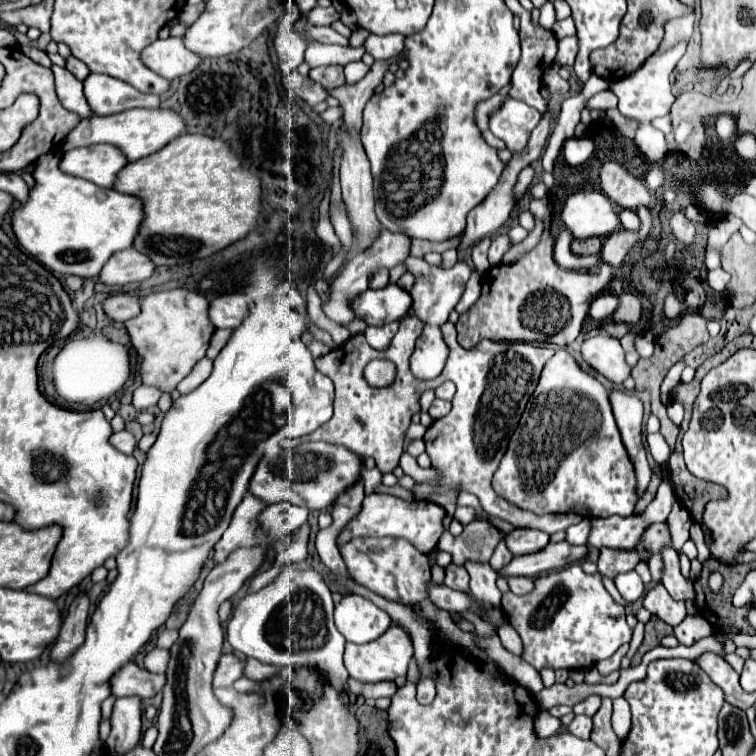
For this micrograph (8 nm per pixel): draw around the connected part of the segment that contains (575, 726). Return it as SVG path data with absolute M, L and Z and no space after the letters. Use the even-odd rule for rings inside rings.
M585 714L575 716L573 722L569 724L569 732L573 736L579 736L579 738L589 738L589 734L591 734L591 718L585 716Z

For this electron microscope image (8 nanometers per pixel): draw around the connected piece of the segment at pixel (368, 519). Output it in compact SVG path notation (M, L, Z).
M371 494L371 496L365 496L363 510L341 532L337 542L343 544L343 542L351 540L353 536L377 536L377 538L391 536L391 538L405 538L419 552L429 554L437 546L437 542L445 530L442 524L445 514L446 512L442 507L429 502L429 500L403 500L403 498L391 496L391 494Z

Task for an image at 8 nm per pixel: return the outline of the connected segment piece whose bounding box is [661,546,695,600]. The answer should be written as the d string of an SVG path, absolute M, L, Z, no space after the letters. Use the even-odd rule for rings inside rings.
M667 546L667 548L661 550L661 558L663 558L661 584L667 588L667 592L669 592L675 600L693 600L693 598L695 598L693 582L681 574L677 552Z

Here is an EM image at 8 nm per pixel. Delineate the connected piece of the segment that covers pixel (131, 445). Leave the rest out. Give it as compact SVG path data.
M115 432L109 442L126 455L132 455L137 448L137 441L131 432Z

